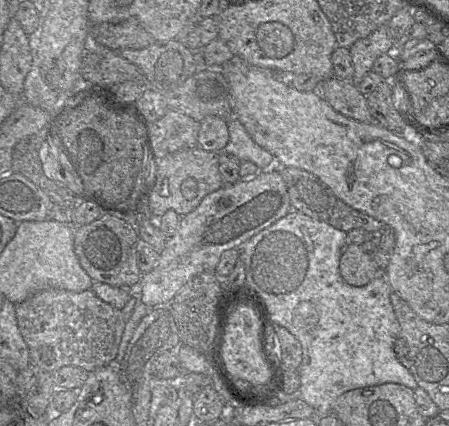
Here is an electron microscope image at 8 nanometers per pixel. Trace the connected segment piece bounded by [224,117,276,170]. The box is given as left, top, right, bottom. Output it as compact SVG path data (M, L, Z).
M236 117L229 118L227 121L229 141L224 152L237 157L240 161L251 161L260 170L268 169L276 164L276 158L252 139Z

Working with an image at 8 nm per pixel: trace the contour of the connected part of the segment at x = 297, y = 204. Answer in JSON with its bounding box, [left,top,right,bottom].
[279,166,337,222]

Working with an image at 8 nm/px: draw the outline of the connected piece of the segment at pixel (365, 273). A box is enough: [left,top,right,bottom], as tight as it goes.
[339,244,379,287]

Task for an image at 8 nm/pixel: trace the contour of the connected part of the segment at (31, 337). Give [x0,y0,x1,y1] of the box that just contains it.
[15,289,126,373]

